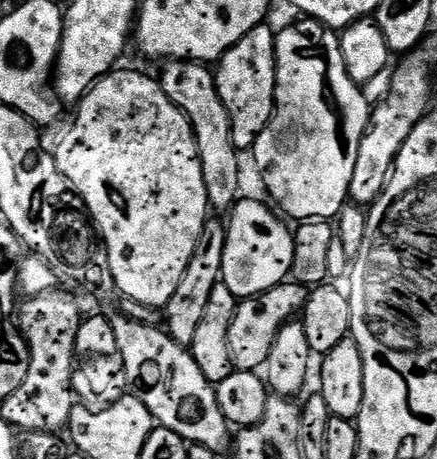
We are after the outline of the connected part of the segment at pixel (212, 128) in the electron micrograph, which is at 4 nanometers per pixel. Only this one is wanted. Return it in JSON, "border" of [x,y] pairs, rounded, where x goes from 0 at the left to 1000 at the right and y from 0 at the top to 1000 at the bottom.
{"border":[[[384,133],[368,144],[366,183],[373,198],[412,233],[412,242],[435,264],[449,294],[449,320],[458,338],[458,364],[467,373],[467,407],[476,416],[483,458],[526,460],[549,429],[545,410],[554,403],[554,377],[545,370],[547,327],[535,322],[531,303],[531,259],[522,233],[499,205],[499,181],[487,157],[481,159],[458,133]]]}

